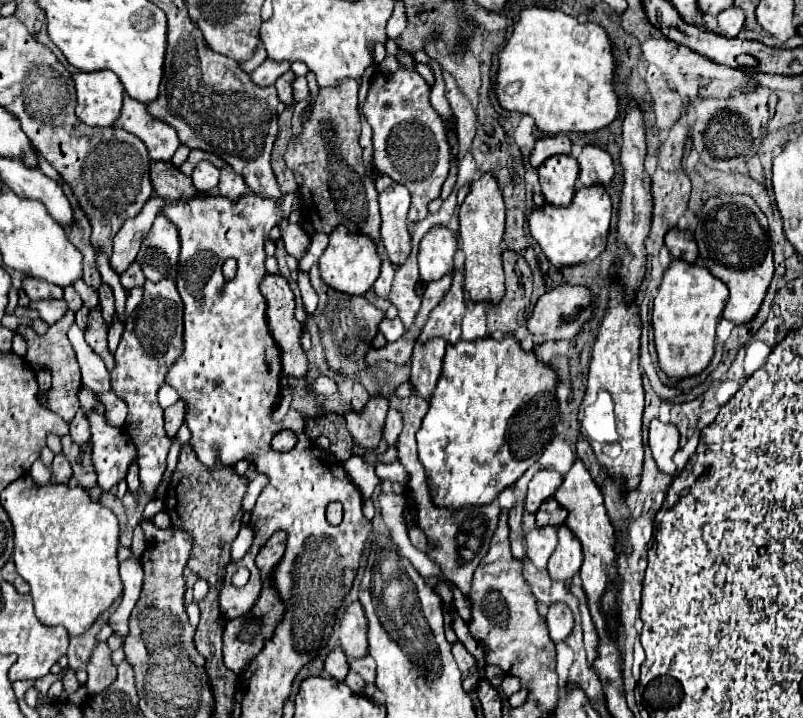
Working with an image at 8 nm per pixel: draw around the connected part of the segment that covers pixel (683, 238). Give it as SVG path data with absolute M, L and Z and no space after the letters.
M683 229L667 231L665 245L667 245L667 249L671 251L673 257L683 259L687 263L695 263L697 261L699 251L697 251L697 243L695 243L691 231L683 231Z

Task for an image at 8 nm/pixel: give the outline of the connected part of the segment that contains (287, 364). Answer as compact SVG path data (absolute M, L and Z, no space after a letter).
M267 273L263 277L263 281L259 283L259 289L261 289L261 293L263 293L265 301L267 301L267 319L269 319L273 339L277 341L277 345L281 349L283 373L287 373L289 377L295 377L295 379L305 379L307 371L309 371L309 365L307 365L305 351L301 349L303 325L295 319L295 297L293 297L293 291L291 291L287 279L281 273L275 273L275 275Z

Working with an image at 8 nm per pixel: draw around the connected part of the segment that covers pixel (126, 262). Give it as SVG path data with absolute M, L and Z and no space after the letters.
M153 195L137 217L127 219L123 223L121 231L115 235L113 255L111 255L111 267L115 273L123 273L135 261L137 251L141 247L141 239L145 239L149 227L153 225L153 219L161 213L163 205L165 201L159 195Z

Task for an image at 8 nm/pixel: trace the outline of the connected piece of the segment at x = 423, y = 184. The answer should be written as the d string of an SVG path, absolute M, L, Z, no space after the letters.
M399 69L395 73L377 73L363 103L363 117L373 129L375 167L409 189L409 221L413 223L427 217L427 205L441 195L441 187L451 167L445 127L429 103L429 93L431 87L417 71Z

